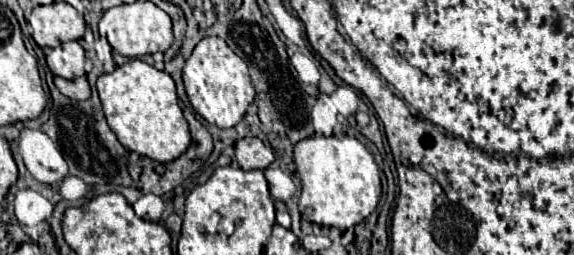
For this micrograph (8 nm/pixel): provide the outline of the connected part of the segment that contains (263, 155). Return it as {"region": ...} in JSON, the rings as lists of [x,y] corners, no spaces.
{"region":[[[241,138],[235,144],[235,162],[243,170],[265,170],[273,160],[273,148],[265,146],[259,138]]]}

